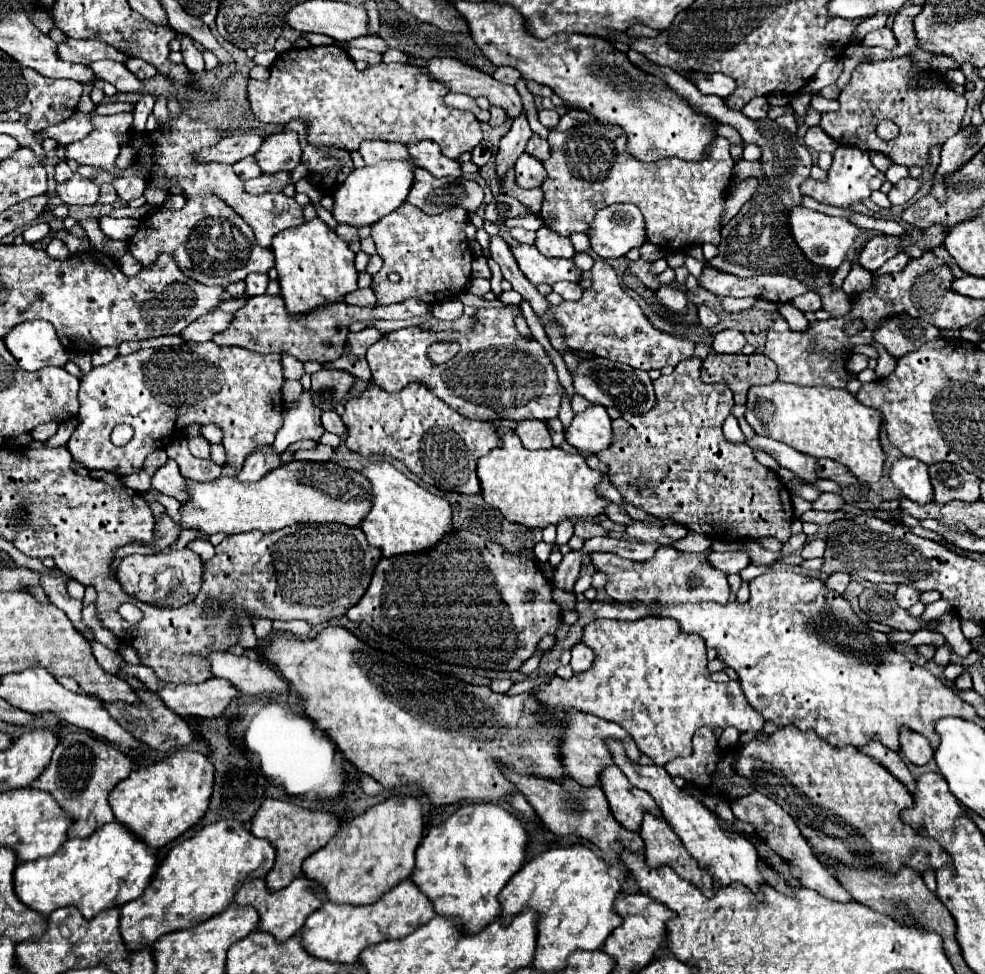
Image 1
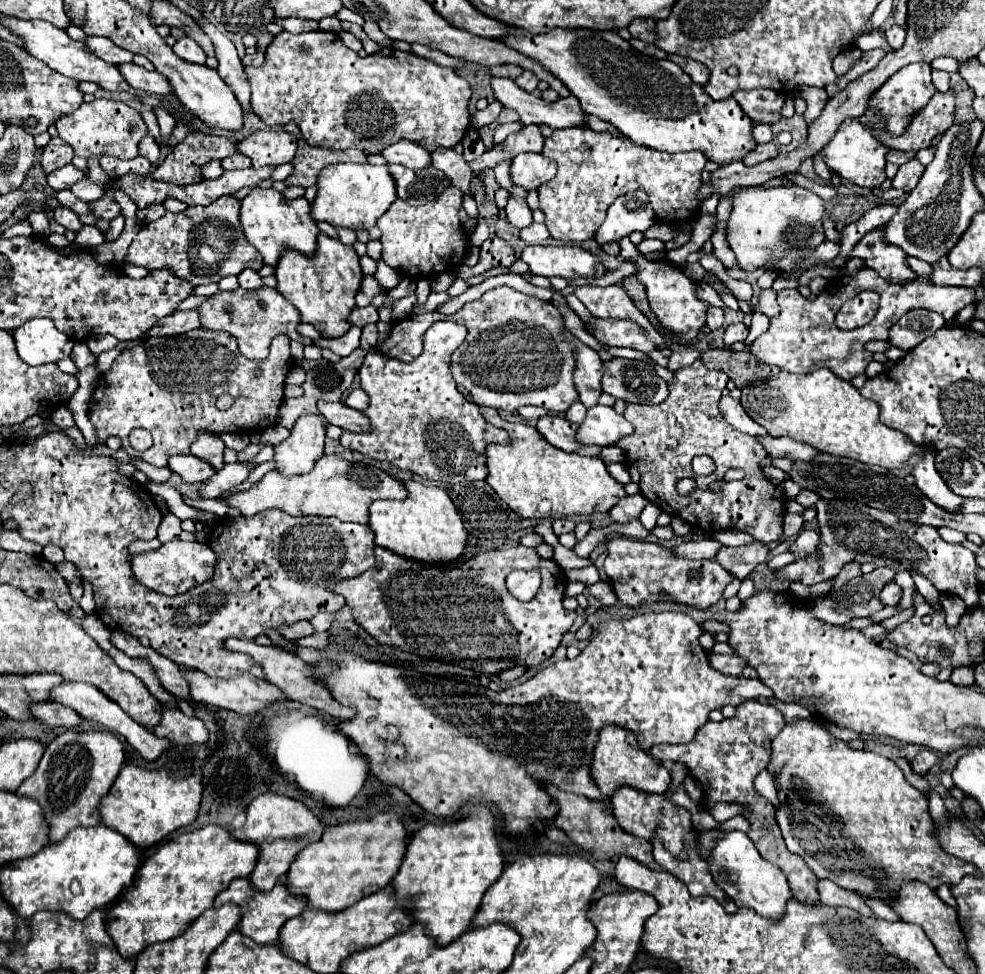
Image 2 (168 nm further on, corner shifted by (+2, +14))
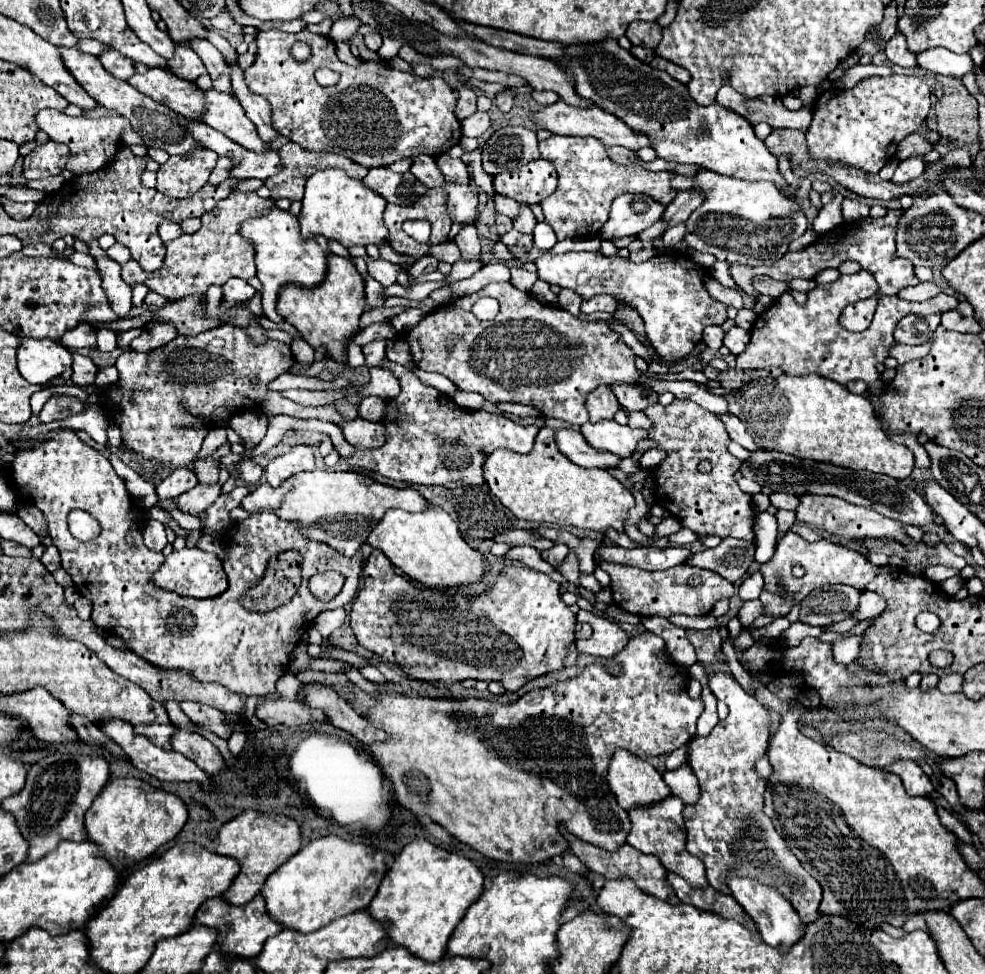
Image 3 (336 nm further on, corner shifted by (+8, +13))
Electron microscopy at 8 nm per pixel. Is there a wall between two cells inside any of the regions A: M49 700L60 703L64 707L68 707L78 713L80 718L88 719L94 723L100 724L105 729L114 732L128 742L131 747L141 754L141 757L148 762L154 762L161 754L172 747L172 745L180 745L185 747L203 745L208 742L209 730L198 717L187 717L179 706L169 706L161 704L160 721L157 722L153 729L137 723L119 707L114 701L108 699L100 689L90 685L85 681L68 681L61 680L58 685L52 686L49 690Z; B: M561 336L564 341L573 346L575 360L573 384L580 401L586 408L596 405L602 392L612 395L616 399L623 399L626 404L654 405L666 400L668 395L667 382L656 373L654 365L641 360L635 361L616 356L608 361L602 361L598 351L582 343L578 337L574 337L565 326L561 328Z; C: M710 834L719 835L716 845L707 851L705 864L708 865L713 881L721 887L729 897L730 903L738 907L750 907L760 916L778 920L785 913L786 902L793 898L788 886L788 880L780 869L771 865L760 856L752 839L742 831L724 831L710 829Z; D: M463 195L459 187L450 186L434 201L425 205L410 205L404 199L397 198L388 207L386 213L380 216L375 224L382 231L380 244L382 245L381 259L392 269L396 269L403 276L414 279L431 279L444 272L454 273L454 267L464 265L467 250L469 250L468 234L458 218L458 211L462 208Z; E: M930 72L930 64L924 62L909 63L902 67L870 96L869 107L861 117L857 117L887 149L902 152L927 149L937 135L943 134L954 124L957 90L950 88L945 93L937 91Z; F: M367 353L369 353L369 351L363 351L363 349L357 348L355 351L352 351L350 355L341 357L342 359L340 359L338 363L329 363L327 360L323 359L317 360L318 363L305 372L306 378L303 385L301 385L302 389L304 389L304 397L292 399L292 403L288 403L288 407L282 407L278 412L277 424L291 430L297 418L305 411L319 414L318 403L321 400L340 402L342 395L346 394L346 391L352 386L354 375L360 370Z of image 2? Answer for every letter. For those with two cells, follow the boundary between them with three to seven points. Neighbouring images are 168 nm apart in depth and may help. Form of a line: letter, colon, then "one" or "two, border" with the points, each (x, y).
A: two, border (150, 730), (157, 736), (165, 737), (172, 744)
B: two, border (602, 361), (600, 367), (600, 387), (603, 391)
C: one
D: one
E: two, border (936, 90), (899, 134), (893, 134), (885, 126), (884, 117), (873, 106), (869, 107)
F: one

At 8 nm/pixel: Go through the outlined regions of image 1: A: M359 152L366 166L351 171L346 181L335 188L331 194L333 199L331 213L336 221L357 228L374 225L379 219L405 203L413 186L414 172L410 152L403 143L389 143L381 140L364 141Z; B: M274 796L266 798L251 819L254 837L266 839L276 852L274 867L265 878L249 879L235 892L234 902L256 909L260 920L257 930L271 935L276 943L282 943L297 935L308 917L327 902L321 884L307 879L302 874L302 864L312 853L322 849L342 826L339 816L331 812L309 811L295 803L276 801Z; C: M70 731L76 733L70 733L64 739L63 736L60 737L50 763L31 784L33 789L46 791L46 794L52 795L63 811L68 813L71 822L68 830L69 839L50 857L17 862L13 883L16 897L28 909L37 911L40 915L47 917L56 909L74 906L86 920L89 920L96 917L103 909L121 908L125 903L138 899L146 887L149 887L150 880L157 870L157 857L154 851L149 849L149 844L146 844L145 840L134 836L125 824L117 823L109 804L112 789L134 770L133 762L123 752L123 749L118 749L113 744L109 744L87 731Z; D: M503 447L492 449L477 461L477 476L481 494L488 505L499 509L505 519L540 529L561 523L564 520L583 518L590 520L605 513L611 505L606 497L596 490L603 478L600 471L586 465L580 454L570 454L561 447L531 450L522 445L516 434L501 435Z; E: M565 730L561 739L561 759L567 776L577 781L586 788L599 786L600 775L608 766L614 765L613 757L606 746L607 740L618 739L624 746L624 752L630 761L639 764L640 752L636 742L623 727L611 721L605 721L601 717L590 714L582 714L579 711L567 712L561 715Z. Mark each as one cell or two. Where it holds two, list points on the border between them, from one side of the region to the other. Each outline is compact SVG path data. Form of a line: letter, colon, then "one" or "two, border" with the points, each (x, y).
A: two, border (366, 166), (379, 162), (382, 159), (403, 159), (412, 166)
B: two, border (300, 876), (296, 876), (287, 885), (272, 891), (265, 886), (265, 878)
C: two, border (114, 821), (102, 824), (88, 836), (76, 836), (69, 839)
D: one
E: one

